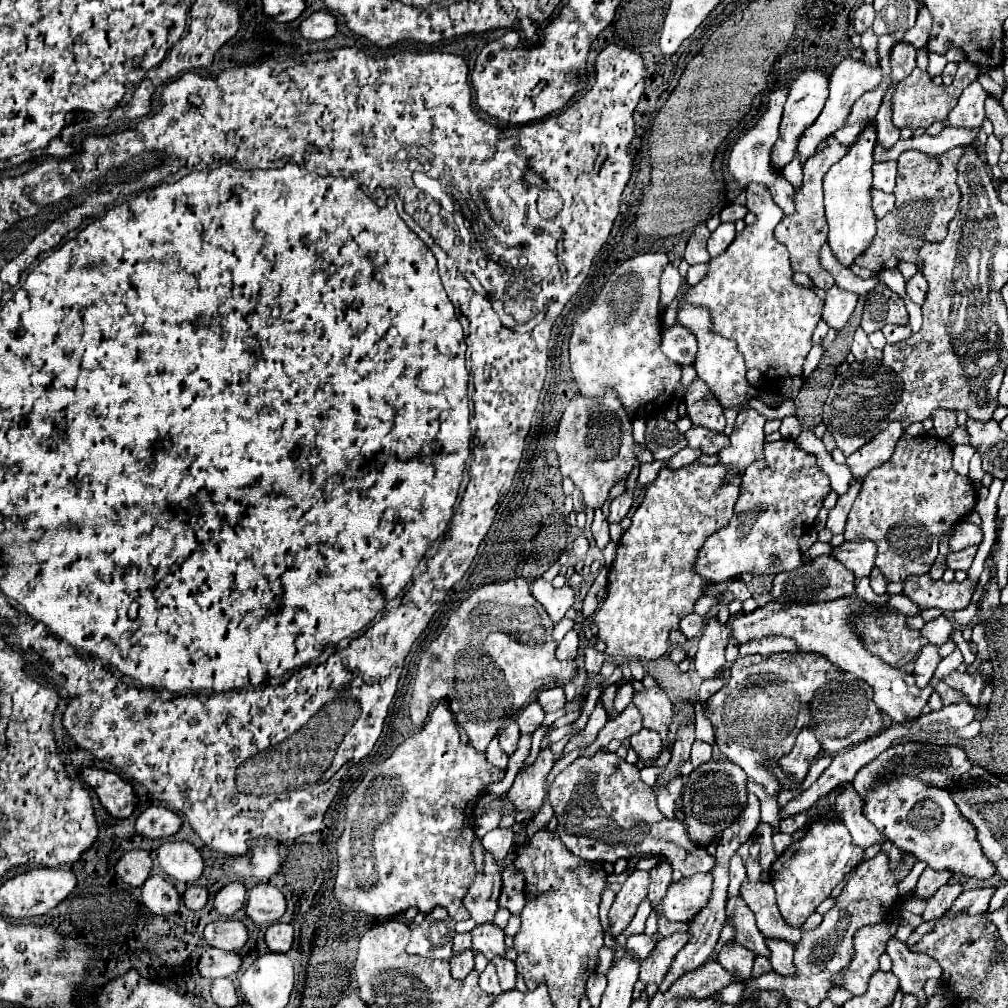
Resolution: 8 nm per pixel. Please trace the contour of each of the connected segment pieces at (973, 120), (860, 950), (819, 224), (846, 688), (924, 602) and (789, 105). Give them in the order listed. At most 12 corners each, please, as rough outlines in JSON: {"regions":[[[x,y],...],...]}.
{"regions":[[[970,83],[946,121],[930,125],[936,135],[944,127],[982,129],[988,93]],[[896,923],[862,927],[856,955],[842,979],[862,995],[878,971],[878,959],[896,933]],[[832,136],[804,165],[796,213],[776,227],[792,271],[818,289],[834,285],[820,265],[826,243],[822,177],[850,146]],[[824,655],[736,659],[704,713],[716,745],[762,767],[810,727],[826,755],[874,737],[866,683]],[[906,579],[904,595],[920,609],[960,611],[970,605],[976,581]],[[820,69],[794,79],[780,137],[770,153],[778,171],[822,113],[828,79]]]}

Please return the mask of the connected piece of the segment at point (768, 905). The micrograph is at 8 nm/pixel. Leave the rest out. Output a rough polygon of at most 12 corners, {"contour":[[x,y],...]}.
{"contour":[[744,881],[740,895],[768,939],[798,943],[802,929],[782,923],[774,887]]}

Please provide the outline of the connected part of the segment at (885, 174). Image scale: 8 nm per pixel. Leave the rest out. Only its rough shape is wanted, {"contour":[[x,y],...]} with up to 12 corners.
{"contour":[[896,161],[874,163],[874,189],[894,191]]}

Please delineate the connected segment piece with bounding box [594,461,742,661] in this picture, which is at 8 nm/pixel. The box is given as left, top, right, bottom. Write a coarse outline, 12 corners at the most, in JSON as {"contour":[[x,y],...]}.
{"contour":[[662,467],[594,613],[612,659],[656,661],[710,581],[742,475]]}

